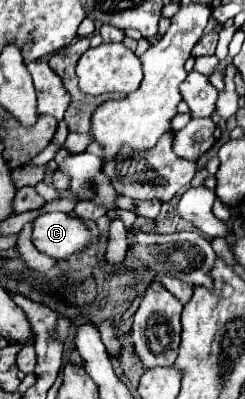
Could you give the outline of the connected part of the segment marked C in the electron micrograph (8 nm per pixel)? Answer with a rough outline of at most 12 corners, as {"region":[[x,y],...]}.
{"region":[[39,213],[31,239],[41,253],[67,259],[91,243],[83,221]]}

